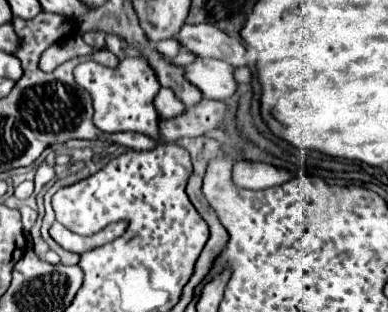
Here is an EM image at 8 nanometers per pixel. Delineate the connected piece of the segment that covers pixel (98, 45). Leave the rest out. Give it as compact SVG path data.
M85 33L83 35L83 39L85 39L85 43L87 45L91 45L93 49L103 49L107 43L105 43L105 33Z

